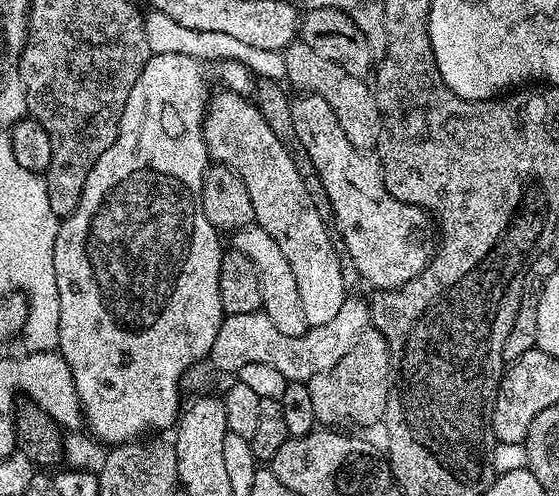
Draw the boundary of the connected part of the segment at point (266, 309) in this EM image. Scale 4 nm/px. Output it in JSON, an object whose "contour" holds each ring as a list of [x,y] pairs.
{"contour":[[[251,224],[243,230],[233,231],[233,249],[244,252],[248,260],[258,270],[260,276],[260,296],[262,297],[261,313],[272,320],[273,326],[284,332],[284,336],[300,336],[305,334],[308,327],[304,316],[304,306],[300,304],[300,292],[296,289],[296,276],[292,276],[292,264],[288,264],[288,259],[284,257],[284,252],[280,252],[280,244],[264,232],[264,228],[257,224]]]}

